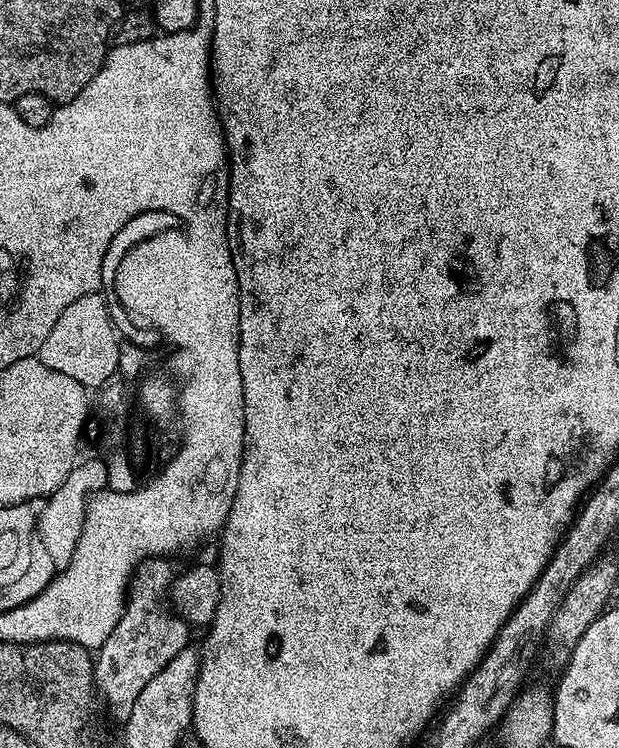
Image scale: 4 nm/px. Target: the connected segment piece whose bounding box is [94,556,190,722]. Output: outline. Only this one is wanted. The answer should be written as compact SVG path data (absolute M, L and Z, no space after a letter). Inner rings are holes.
M150 556L139 564L128 585L122 618L118 618L118 626L114 626L110 638L102 642L94 656L99 695L120 722L124 722L132 711L146 682L190 644L190 626L172 611L170 603L170 589L178 575L177 569L172 569L172 563L163 556Z

